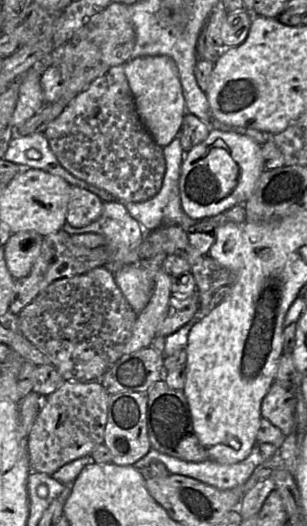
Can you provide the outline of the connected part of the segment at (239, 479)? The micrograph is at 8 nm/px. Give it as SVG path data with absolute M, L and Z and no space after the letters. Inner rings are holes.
M256 442L249 456L235 464L220 464L213 460L183 461L151 447L151 450L134 466L138 469L148 469L154 461L162 462L172 474L188 476L219 490L227 490L243 485L264 460L260 453L259 443Z

